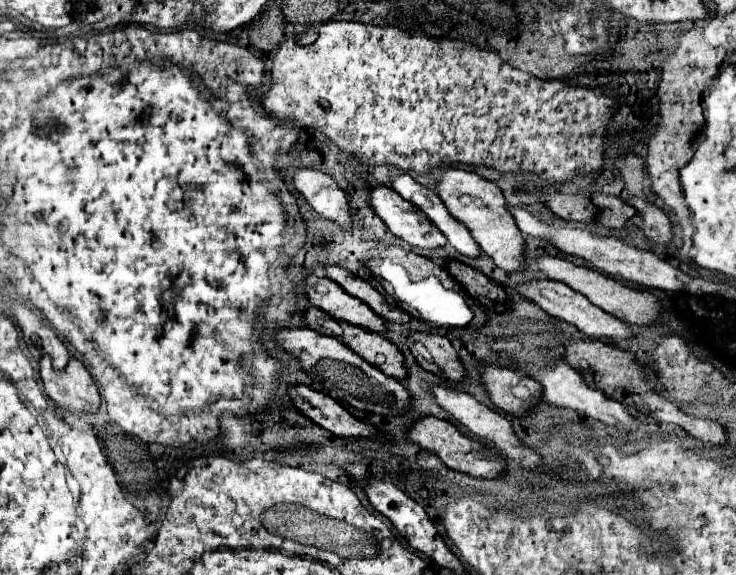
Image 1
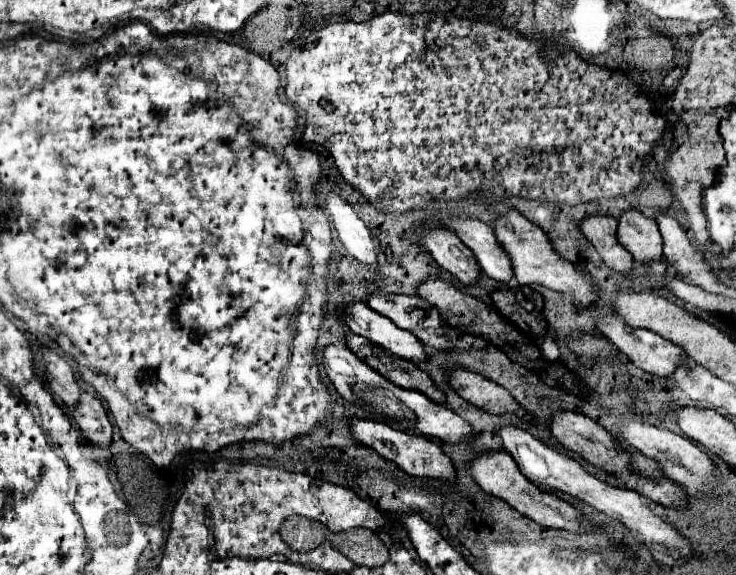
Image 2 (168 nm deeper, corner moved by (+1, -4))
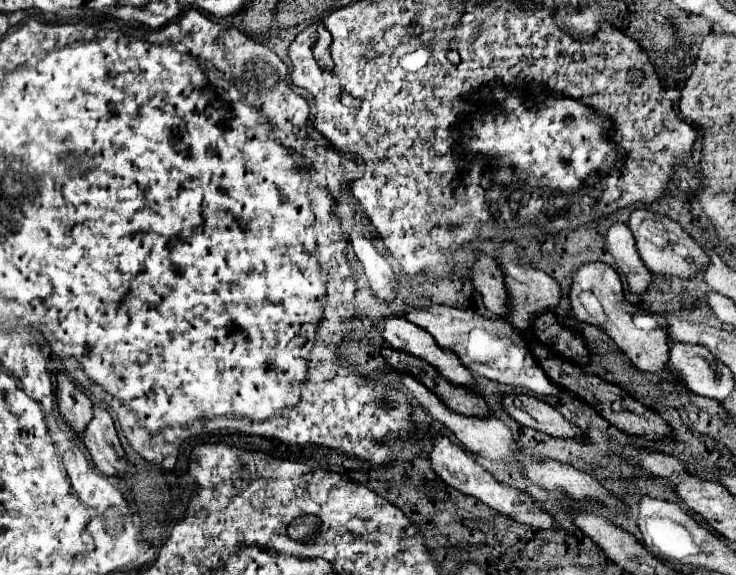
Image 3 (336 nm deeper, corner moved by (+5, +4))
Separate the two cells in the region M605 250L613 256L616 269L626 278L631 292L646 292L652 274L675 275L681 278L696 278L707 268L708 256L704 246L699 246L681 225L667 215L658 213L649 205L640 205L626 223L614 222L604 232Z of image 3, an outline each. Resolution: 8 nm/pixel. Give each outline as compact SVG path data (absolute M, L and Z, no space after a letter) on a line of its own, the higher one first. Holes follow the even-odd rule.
M640 205L629 217L626 224L635 239L638 257L651 274L675 275L681 278L696 278L707 268L708 256L704 246L699 246L681 225L667 215L658 213L649 205Z
M614 222L604 232L605 250L613 256L616 269L626 278L631 292L646 292L652 274L638 257L633 233L626 223Z

